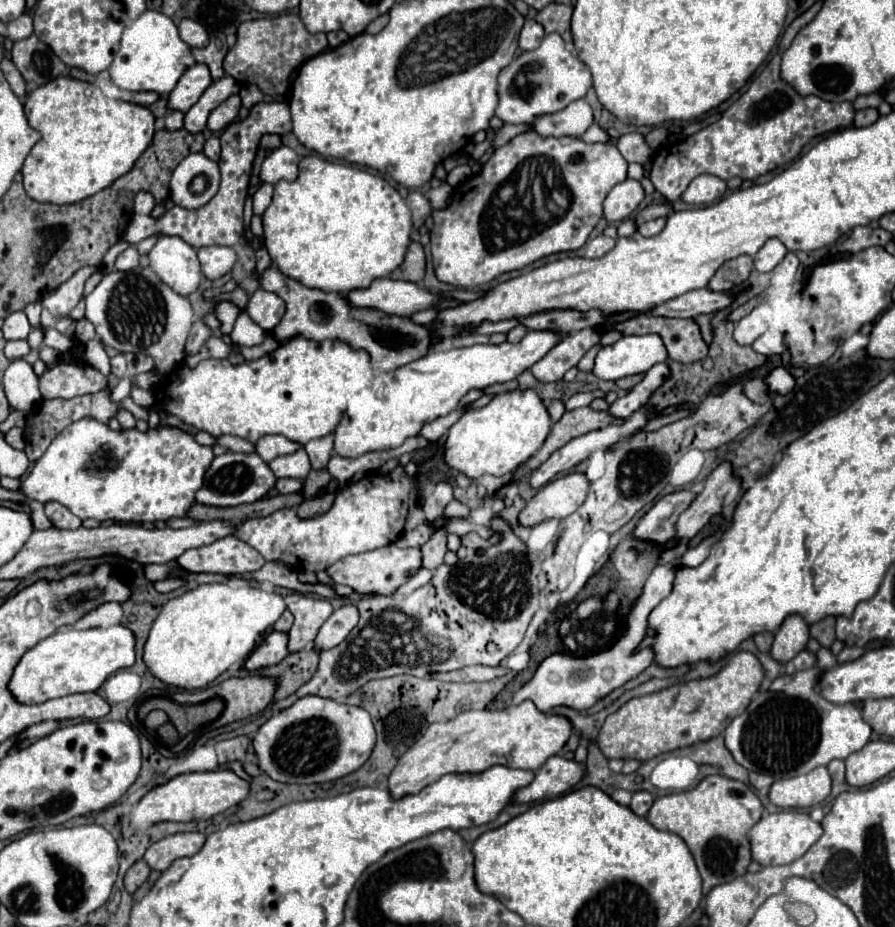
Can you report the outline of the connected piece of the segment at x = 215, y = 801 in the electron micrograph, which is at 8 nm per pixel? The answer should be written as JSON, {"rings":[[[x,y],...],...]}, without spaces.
{"rings":[[[231,770],[179,774],[169,784],[153,788],[137,802],[137,806],[133,808],[133,816],[131,816],[131,828],[135,830],[149,828],[151,824],[157,824],[163,820],[171,820],[171,822],[205,820],[239,804],[247,796],[247,792],[249,792],[249,784],[237,778]]]}

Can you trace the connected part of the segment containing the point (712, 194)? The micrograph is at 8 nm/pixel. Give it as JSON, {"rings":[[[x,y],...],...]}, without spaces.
{"rings":[[[701,174],[689,184],[689,188],[683,192],[681,198],[687,204],[711,204],[719,200],[725,192],[727,192],[725,180],[713,174]]]}

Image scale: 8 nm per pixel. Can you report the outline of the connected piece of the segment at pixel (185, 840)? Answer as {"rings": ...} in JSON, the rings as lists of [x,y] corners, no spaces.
{"rings":[[[183,832],[183,834],[173,834],[167,836],[155,844],[151,844],[143,856],[143,860],[149,864],[153,870],[167,870],[173,860],[183,858],[183,856],[193,856],[201,850],[205,842],[205,834],[201,832]]]}

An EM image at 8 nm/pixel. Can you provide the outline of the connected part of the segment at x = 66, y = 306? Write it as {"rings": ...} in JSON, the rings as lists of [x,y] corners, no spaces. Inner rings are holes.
{"rings":[[[87,266],[77,270],[67,282],[63,282],[59,288],[55,288],[47,298],[43,298],[43,306],[51,312],[55,312],[55,316],[65,316],[69,314],[69,310],[73,310],[77,306],[77,302],[83,296],[83,284],[85,280],[95,272],[95,268]]]}

